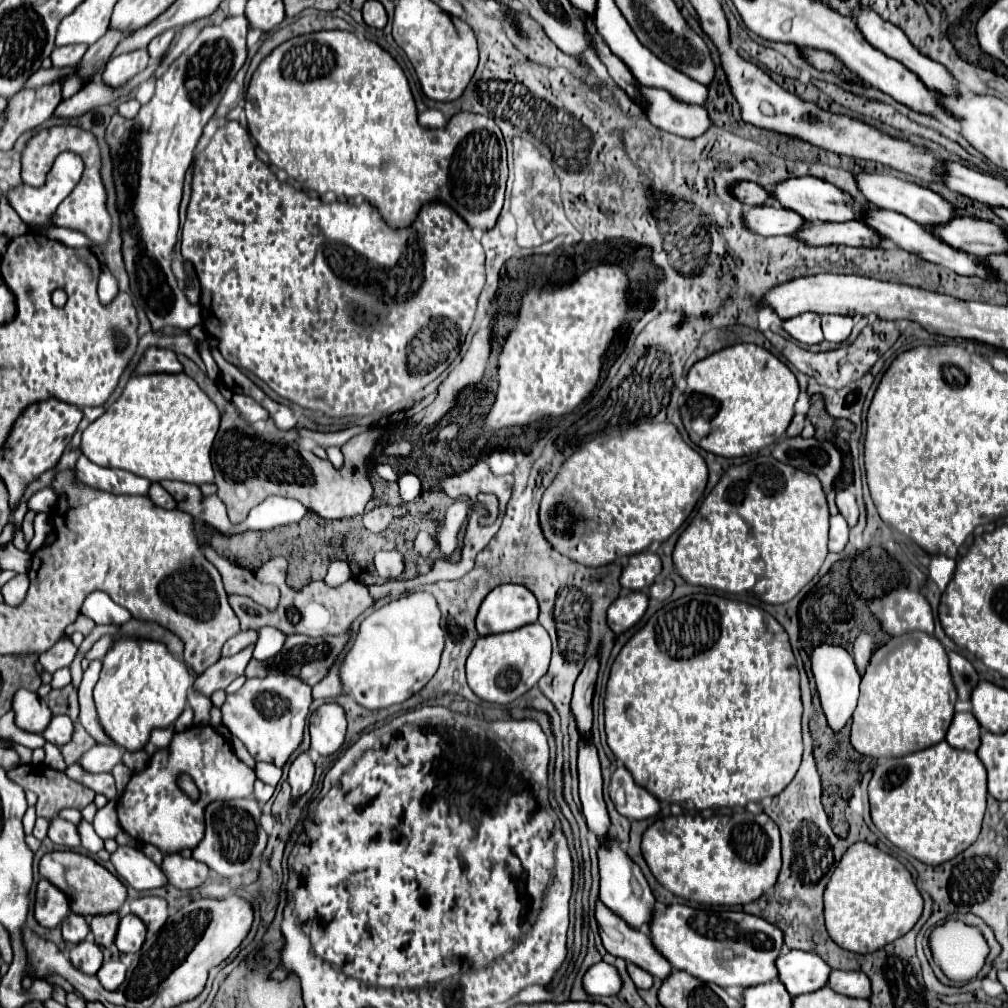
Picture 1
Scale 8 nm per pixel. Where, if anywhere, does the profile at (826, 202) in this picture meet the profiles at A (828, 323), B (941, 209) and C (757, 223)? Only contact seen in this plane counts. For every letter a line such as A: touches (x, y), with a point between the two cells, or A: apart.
A: apart
B: touches (871, 202)
C: touches (790, 209)

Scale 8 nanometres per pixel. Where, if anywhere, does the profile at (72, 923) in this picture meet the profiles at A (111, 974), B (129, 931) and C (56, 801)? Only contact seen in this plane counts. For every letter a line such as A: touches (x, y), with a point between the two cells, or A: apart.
A: apart
B: apart
C: apart

